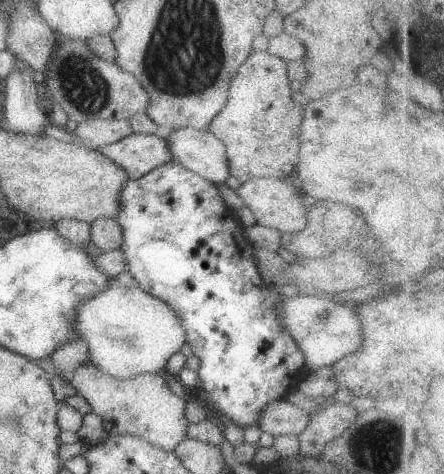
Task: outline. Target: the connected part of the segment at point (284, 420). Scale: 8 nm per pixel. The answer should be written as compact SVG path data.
M286 398L273 400L259 410L257 425L272 436L298 435L310 420L306 410L289 403Z

